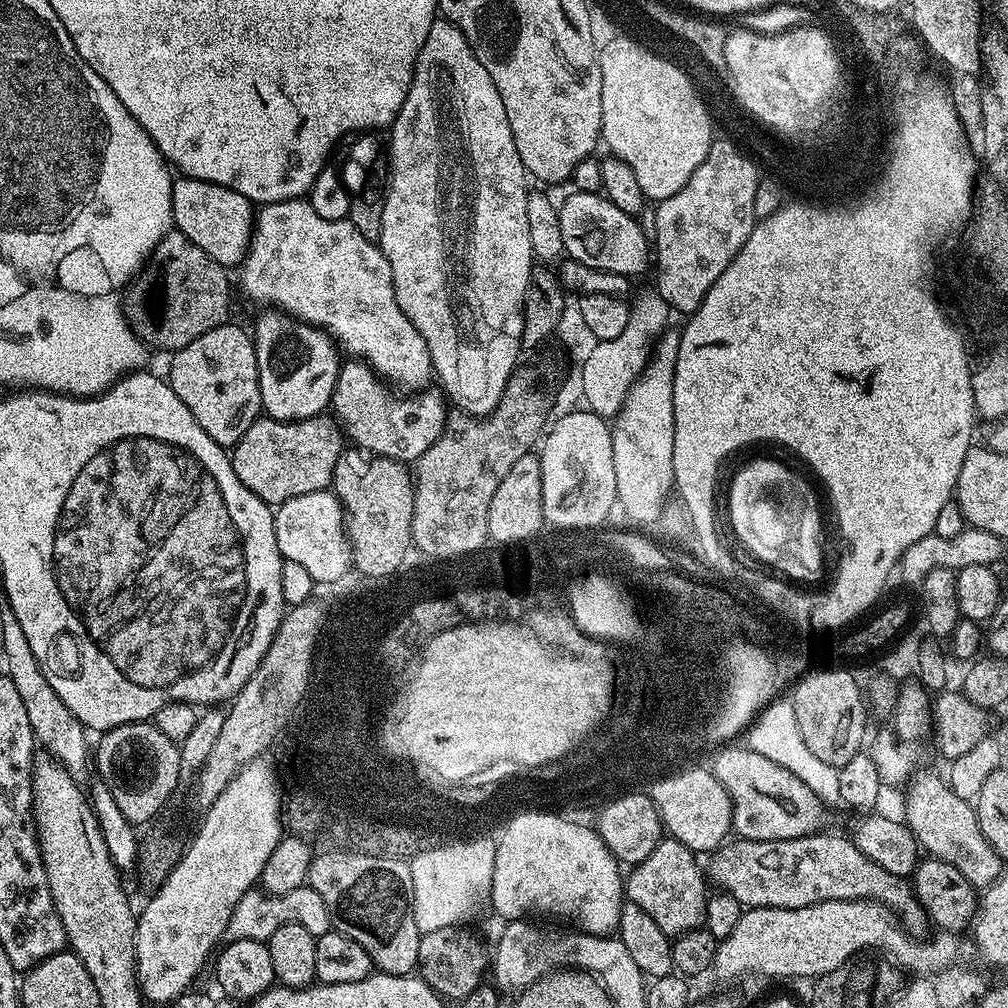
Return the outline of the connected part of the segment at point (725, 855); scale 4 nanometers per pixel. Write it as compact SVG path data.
M813 834L811 836L803 836L802 838L794 838L793 840L771 840L770 842L758 842L757 840L741 840L733 839L731 842L725 843L723 846L711 853L712 872L710 868L710 880L716 883L717 889L730 893L734 898L738 898L738 902L745 909L749 908L801 908L802 906L810 906L818 903L819 900L876 900L884 905L889 912L895 914L901 925L907 928L909 933L920 934L924 927L929 927L930 921L924 912L923 906L918 902L916 893L912 890L912 885L907 879L890 874L886 870L882 870L882 866L878 866L878 862L870 862L870 858L866 858L860 850L854 847L851 839L847 835L844 836L824 836L825 834Z

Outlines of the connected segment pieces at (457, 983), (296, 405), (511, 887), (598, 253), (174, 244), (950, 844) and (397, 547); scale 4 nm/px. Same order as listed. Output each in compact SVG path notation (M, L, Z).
M464 926L442 927L441 930L425 932L419 942L419 962L417 964L421 979L446 1000L459 1002L481 985L483 970L488 966L486 954L479 938Z
M283 310L261 312L254 343L263 415L273 420L308 420L321 415L332 403L340 373L342 356L336 341L324 329L305 324Z
M550 810L525 814L519 820L508 820L499 831L490 889L492 908L508 922L557 916L560 920L569 920L573 929L607 936L619 929L620 911L626 903L626 884L620 871L621 865L595 827L587 828L576 820L555 816Z
M573 191L571 195L559 205L562 242L565 253L571 259L629 278L636 278L647 268L649 271L650 241L644 237L637 217L618 210L618 206L614 206L603 194Z
M168 232L148 257L142 269L144 280L137 279L127 289L123 309L133 332L149 349L161 348L165 354L171 354L182 346L190 346L206 330L225 323L229 316L228 276L224 272L225 265L214 262L186 234Z
M928 772L925 776L919 776L903 789L904 823L929 857L950 862L950 866L954 866L954 870L958 870L962 878L969 880L973 888L987 888L1000 877L1002 861L982 834L975 807L969 801L958 798L943 775L935 776Z
M349 447L340 453L338 462L334 466L334 474L330 485L344 507L344 528L348 532L348 541L352 543L352 551L356 553L360 567L365 572L384 573L399 564L400 557L413 547L412 543L412 515L414 514L414 494L412 485L414 476L408 472L403 463L391 460L388 456L374 456L355 447Z

